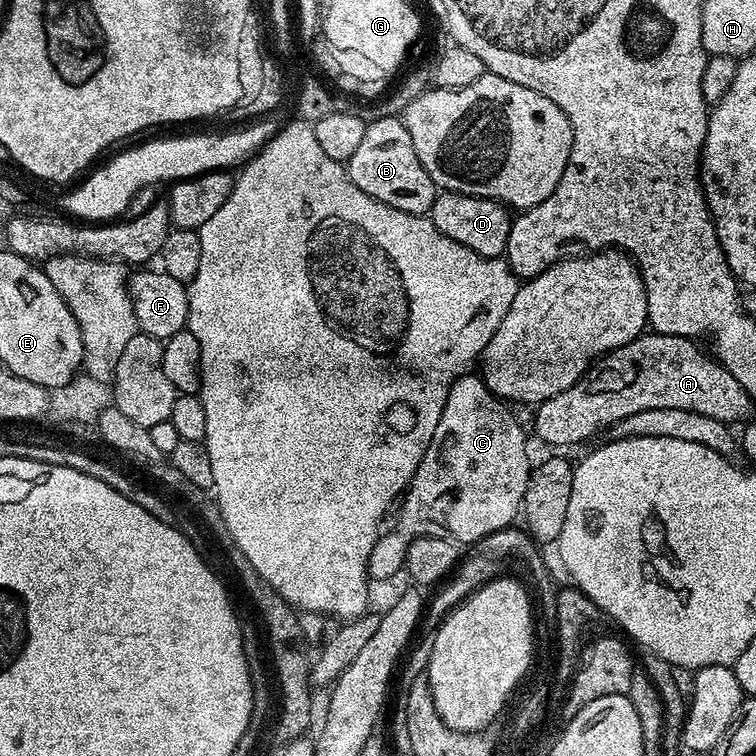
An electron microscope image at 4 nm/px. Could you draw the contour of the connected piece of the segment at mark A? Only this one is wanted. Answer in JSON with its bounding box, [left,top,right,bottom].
[535,331,754,444]

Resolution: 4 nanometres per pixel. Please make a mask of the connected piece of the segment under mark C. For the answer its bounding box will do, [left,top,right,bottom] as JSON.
[368,375,534,581]

